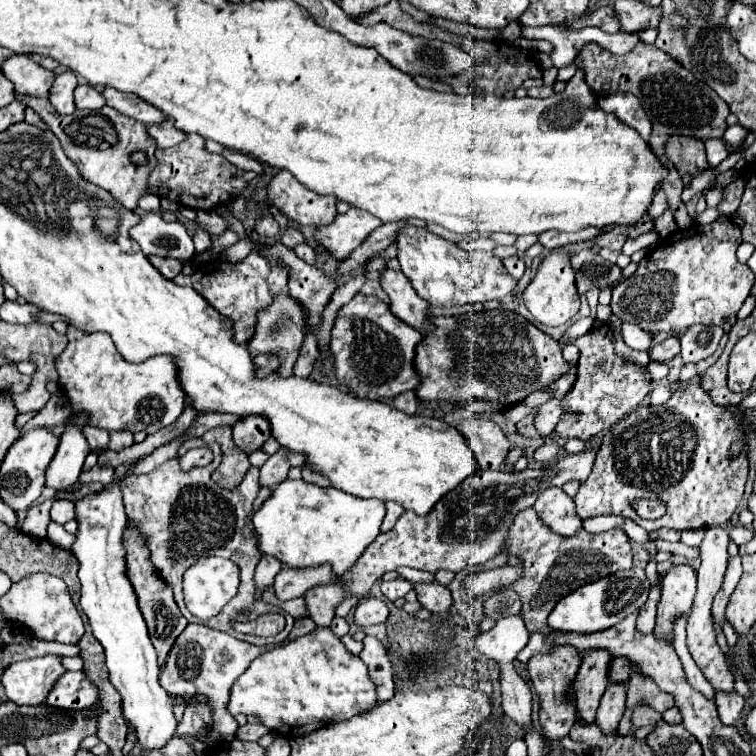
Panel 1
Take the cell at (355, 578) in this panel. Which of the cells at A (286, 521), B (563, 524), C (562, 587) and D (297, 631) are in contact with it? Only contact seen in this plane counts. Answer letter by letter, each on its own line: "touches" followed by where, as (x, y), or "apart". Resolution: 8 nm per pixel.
A: touches (360, 556)
B: touches (544, 491)
C: touches (511, 524)
D: touches (312, 620)

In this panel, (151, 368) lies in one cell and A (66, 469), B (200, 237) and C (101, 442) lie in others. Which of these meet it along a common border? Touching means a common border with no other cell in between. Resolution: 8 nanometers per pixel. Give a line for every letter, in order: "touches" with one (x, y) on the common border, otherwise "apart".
A: touches (83, 413)
B: apart
C: touches (98, 427)

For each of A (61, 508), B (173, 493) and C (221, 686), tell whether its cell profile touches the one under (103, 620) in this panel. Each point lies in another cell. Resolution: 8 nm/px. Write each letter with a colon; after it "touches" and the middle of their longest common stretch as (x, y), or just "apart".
A: touches (74, 510)
B: touches (123, 502)
C: touches (162, 685)

